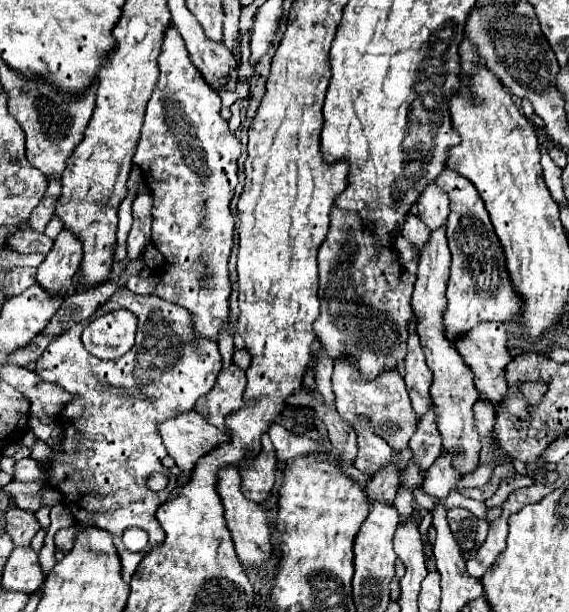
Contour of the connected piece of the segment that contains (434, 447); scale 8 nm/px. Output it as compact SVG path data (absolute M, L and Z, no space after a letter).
M433 405L429 407L429 413L425 413L425 417L417 421L417 431L413 433L409 447L413 451L415 463L421 467L423 473L441 455L443 445L441 445L441 433L437 429L437 413L433 413Z

